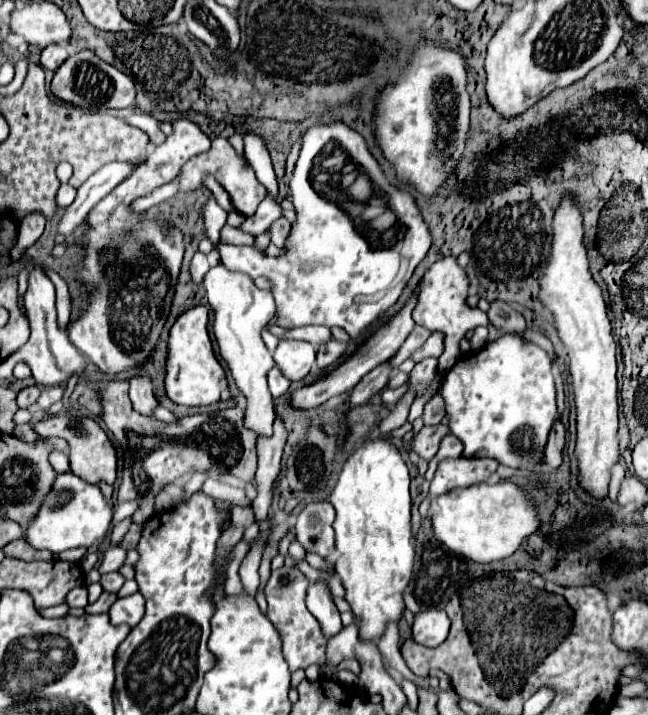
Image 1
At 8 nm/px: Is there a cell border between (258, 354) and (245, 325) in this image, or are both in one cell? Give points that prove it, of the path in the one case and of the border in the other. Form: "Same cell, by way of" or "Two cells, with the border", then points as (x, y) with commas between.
Same cell, by way of (245, 340)

